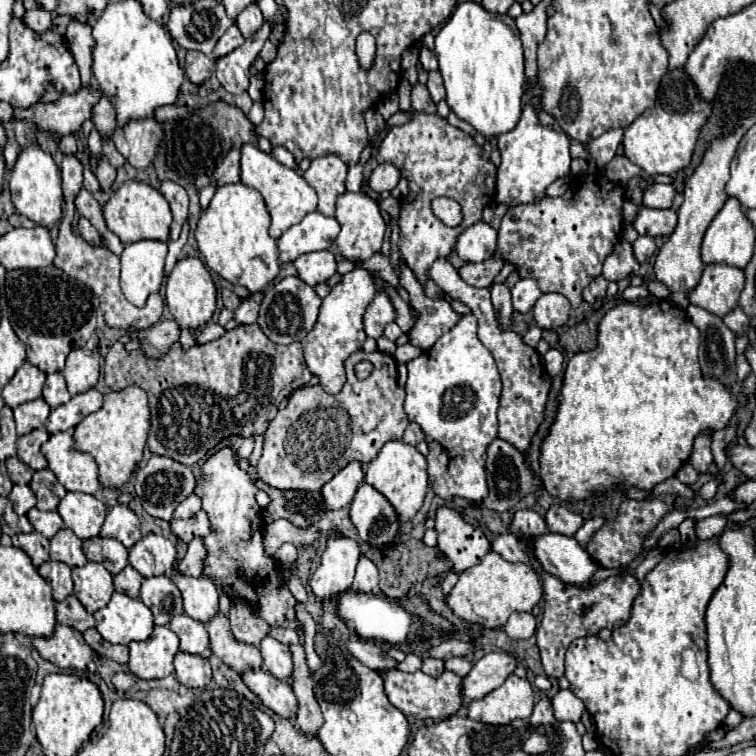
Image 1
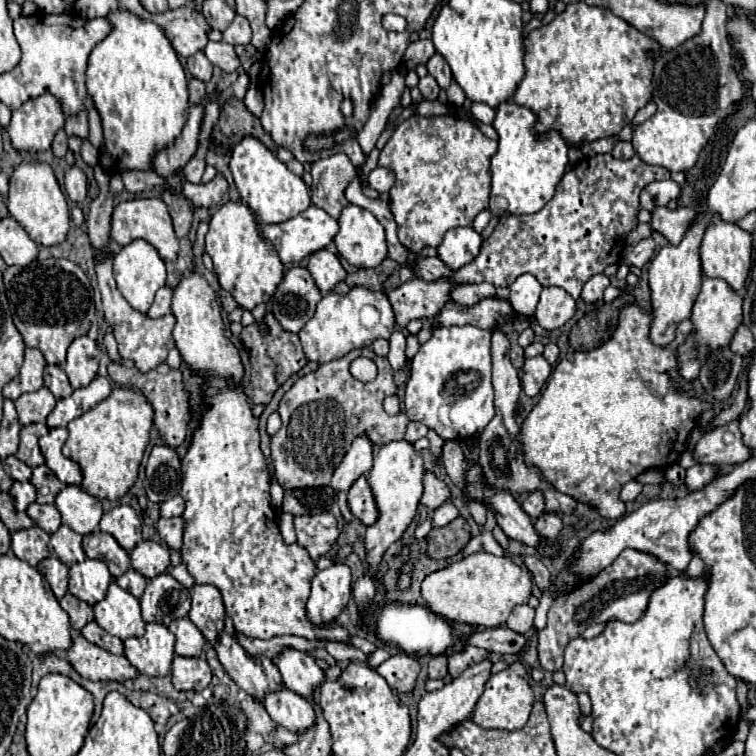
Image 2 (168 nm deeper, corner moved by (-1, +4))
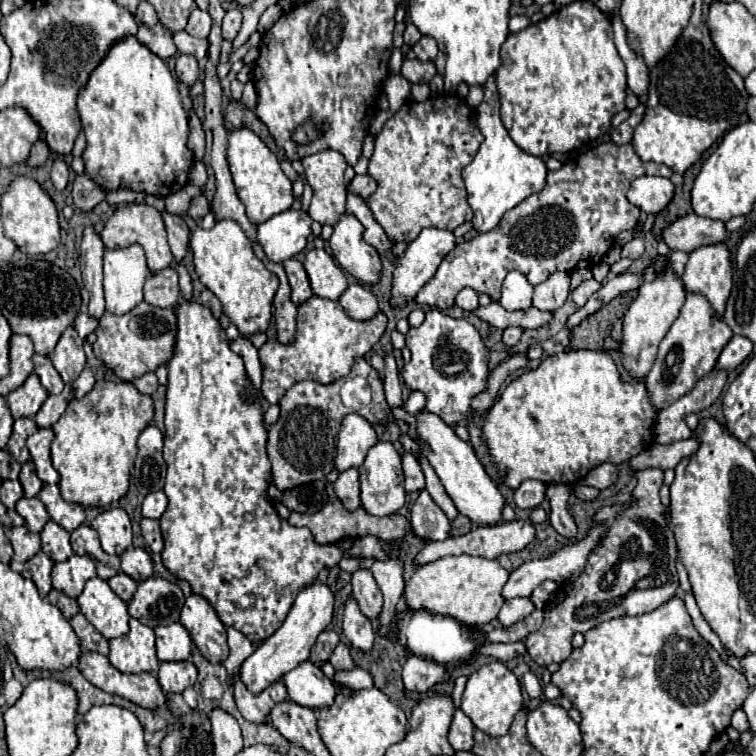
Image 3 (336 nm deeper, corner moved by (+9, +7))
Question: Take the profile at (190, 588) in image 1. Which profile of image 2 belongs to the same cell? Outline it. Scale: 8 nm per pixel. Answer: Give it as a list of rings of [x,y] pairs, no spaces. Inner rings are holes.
[[[194,585],[190,589],[192,609],[188,613],[190,621],[202,631],[202,635],[214,643],[218,631],[224,629],[224,603],[222,595],[214,585]]]

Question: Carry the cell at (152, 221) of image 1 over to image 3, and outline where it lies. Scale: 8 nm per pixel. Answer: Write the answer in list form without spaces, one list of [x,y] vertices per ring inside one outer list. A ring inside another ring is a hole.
[[[126,204],[120,206],[114,216],[108,218],[104,230],[102,230],[102,242],[106,248],[126,248],[130,244],[140,244],[146,252],[148,258],[148,268],[152,274],[168,268],[174,260],[168,242],[166,242],[166,230],[164,230],[164,222],[162,222],[162,214],[148,206],[148,204]]]

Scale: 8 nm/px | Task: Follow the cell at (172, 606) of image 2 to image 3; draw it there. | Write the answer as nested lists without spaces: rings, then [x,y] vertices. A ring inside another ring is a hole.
[[[148,578],[138,584],[138,590],[128,604],[128,612],[144,626],[156,628],[178,622],[182,606],[184,594],[178,584],[164,578]]]

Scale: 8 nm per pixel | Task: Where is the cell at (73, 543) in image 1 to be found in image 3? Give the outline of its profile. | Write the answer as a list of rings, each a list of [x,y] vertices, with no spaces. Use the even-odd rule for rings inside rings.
[[[48,522],[42,532],[42,552],[52,558],[54,562],[64,562],[68,560],[68,556],[72,556],[72,548],[70,548],[70,532],[66,532],[62,526],[58,526],[56,522]]]

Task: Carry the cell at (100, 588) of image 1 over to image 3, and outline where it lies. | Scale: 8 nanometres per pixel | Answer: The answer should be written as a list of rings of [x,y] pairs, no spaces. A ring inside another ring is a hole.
[[[72,554],[68,560],[54,564],[52,568],[52,586],[64,592],[70,598],[78,598],[84,590],[84,584],[96,576],[92,558]]]

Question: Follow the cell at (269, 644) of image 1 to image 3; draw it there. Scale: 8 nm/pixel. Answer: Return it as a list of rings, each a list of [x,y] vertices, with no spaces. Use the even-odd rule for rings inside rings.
[[[312,662],[298,664],[292,672],[288,672],[288,676],[284,676],[284,684],[296,704],[312,710],[332,706],[336,696],[334,682]]]

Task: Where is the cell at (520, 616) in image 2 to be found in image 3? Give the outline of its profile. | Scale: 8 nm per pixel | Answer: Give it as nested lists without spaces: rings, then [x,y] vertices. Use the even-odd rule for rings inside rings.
[[[512,598],[512,600],[506,600],[504,606],[500,608],[498,620],[502,626],[512,626],[524,620],[532,612],[534,612],[534,604],[530,598]]]

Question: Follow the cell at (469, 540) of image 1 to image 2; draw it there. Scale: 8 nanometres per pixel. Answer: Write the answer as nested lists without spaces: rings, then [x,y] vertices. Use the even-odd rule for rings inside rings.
[[[426,471],[426,475],[424,475],[424,495],[422,495],[420,503],[430,507],[430,509],[438,509],[440,505],[444,505],[450,499],[452,499],[452,495],[450,495],[446,483],[436,479],[432,473]]]

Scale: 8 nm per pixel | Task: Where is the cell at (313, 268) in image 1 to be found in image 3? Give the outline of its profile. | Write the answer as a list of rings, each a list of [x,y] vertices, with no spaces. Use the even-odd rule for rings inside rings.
[[[310,250],[304,258],[304,268],[310,278],[310,286],[316,296],[338,300],[340,294],[348,288],[348,278],[344,270],[326,250]]]

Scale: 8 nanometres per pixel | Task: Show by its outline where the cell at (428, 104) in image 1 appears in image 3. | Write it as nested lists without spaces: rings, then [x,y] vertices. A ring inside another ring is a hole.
[[[404,60],[402,64],[402,76],[408,78],[412,84],[414,82],[430,82],[436,76],[436,66],[434,62],[420,62],[420,60]]]

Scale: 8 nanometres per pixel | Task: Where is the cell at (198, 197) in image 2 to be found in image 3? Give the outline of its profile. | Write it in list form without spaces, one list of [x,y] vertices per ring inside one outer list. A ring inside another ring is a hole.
[[[202,194],[202,196],[198,196],[196,200],[192,200],[192,204],[190,204],[190,208],[188,208],[186,214],[188,214],[190,218],[194,218],[194,220],[202,220],[208,212],[210,212],[210,204],[208,204],[206,196]]]

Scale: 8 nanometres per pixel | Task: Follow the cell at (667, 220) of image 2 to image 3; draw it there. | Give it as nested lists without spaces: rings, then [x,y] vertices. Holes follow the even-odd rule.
[[[688,214],[674,224],[670,224],[664,230],[664,242],[672,250],[682,250],[682,252],[692,252],[702,246],[710,244],[720,244],[728,240],[728,230],[724,222],[712,220],[712,218],[702,218],[696,214]]]

